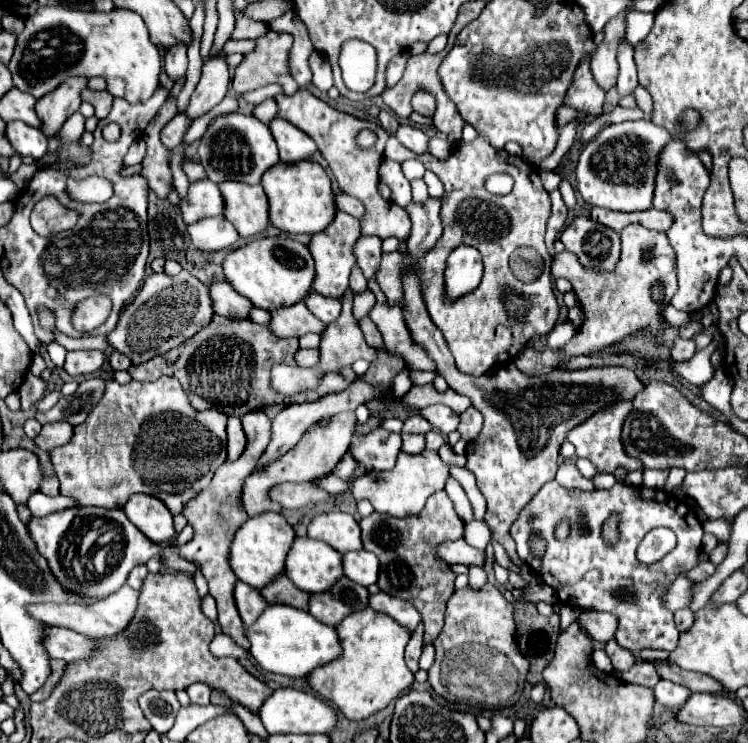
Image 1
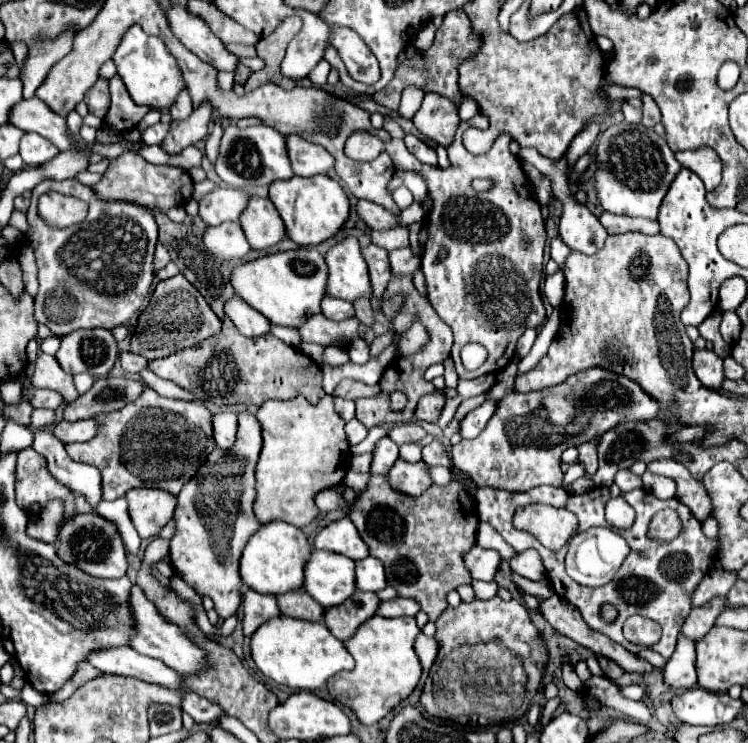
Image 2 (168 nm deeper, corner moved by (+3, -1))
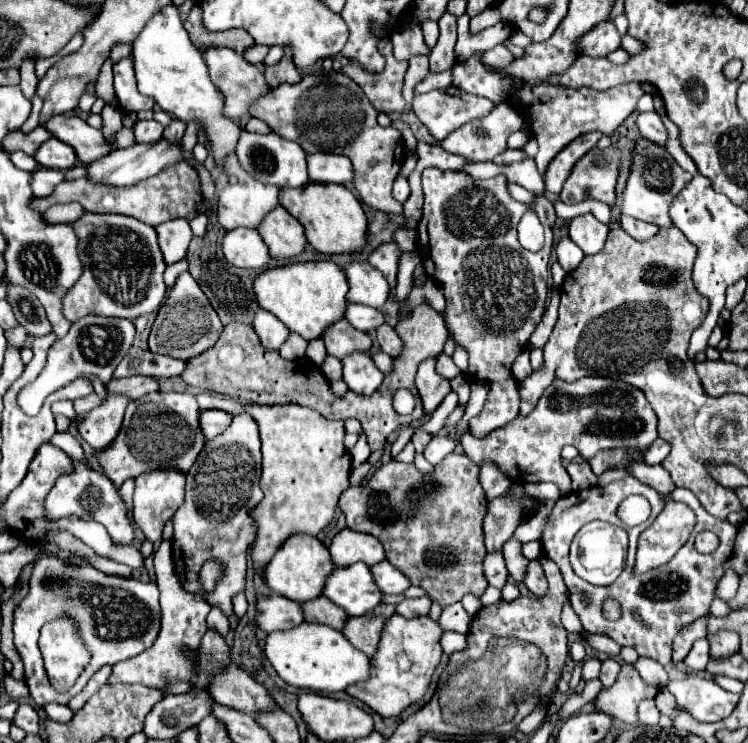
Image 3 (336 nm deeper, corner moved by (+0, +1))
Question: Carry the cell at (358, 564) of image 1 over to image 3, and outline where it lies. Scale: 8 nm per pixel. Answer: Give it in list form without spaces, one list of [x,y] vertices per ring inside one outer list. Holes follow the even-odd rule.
[[[388,561],[374,565],[372,575],[374,575],[380,591],[388,593],[388,595],[402,595],[410,587],[408,577],[404,577],[404,573],[396,571],[396,567],[392,567]]]

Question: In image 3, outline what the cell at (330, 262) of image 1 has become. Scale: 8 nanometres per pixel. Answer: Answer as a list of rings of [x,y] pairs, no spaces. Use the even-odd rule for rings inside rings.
[[[350,263],[346,267],[346,277],[350,283],[348,301],[368,307],[382,307],[388,299],[390,287],[384,275],[370,263]]]

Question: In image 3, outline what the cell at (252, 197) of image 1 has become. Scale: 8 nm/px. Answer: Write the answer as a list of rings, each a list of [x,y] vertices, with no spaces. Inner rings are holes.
[[[280,205],[264,217],[258,231],[270,249],[270,257],[274,259],[296,257],[308,243],[304,227]]]

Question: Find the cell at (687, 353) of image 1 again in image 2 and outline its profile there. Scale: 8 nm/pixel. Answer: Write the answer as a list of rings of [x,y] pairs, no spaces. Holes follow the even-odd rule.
[[[695,349],[693,353],[693,371],[705,387],[717,389],[723,377],[723,359],[711,349]]]

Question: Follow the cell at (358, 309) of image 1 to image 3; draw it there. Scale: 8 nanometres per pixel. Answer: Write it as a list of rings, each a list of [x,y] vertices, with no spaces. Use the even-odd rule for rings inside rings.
[[[346,319],[334,323],[324,335],[324,343],[328,349],[328,355],[344,359],[344,355],[350,355],[354,351],[370,351],[372,349],[372,337],[364,331],[354,329]]]

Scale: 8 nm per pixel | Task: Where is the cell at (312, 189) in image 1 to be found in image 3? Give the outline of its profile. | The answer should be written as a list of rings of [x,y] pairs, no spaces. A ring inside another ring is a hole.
[[[310,183],[308,187],[300,187],[292,191],[290,187],[280,191],[280,205],[288,209],[306,229],[308,243],[326,255],[340,253],[358,253],[366,245],[368,239],[368,221],[360,201],[348,191],[344,185],[334,183]]]

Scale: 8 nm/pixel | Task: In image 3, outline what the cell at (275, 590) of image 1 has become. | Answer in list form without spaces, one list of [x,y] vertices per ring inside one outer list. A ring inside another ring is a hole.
[[[318,597],[314,601],[302,603],[304,609],[304,617],[308,623],[320,623],[320,625],[328,625],[336,631],[344,629],[344,623],[348,621],[348,613],[340,607],[336,607],[330,599],[326,597]]]

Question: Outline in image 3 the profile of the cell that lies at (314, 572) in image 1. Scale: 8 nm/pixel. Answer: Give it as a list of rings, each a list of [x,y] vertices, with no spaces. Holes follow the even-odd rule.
[[[354,563],[350,567],[334,567],[324,587],[324,597],[342,607],[348,615],[366,615],[382,601],[382,591],[372,581],[370,567]]]

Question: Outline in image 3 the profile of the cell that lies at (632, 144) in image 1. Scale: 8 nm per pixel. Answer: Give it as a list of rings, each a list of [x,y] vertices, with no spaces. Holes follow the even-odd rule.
[[[642,137],[636,145],[632,173],[628,177],[628,185],[622,197],[622,213],[636,217],[640,221],[646,221],[646,223],[654,223],[658,227],[670,227],[672,225],[670,215],[668,215],[670,203],[690,183],[690,179],[692,175],[682,171],[664,147]]]

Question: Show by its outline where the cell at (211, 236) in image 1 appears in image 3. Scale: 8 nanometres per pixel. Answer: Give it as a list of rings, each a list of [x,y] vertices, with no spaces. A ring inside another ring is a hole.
[[[238,227],[224,235],[222,251],[228,263],[242,269],[264,269],[270,261],[266,243],[256,229]]]

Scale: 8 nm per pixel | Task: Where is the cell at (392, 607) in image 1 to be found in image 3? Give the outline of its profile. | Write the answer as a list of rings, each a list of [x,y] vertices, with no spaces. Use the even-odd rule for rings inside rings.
[[[422,597],[422,599],[404,599],[402,603],[398,603],[396,613],[406,617],[406,619],[412,619],[412,617],[428,615],[430,605],[432,605],[432,601],[428,597]]]

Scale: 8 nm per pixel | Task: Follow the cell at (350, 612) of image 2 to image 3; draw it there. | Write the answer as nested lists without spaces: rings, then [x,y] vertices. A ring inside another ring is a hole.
[[[380,603],[374,611],[370,611],[368,615],[362,617],[350,617],[346,627],[344,627],[344,635],[350,639],[350,643],[364,651],[370,659],[374,657],[378,643],[380,643],[380,633],[386,625],[386,621],[394,615],[394,605],[386,605]]]

